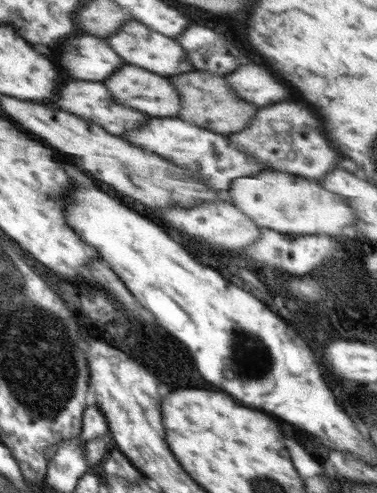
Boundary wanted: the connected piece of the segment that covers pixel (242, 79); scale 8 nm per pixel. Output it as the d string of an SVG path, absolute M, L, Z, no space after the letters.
M245 66L237 68L237 72L229 74L229 80L233 80L233 88L245 96L245 100L253 100L253 104L275 104L281 100L287 100L293 90L279 82L267 68L263 66Z

